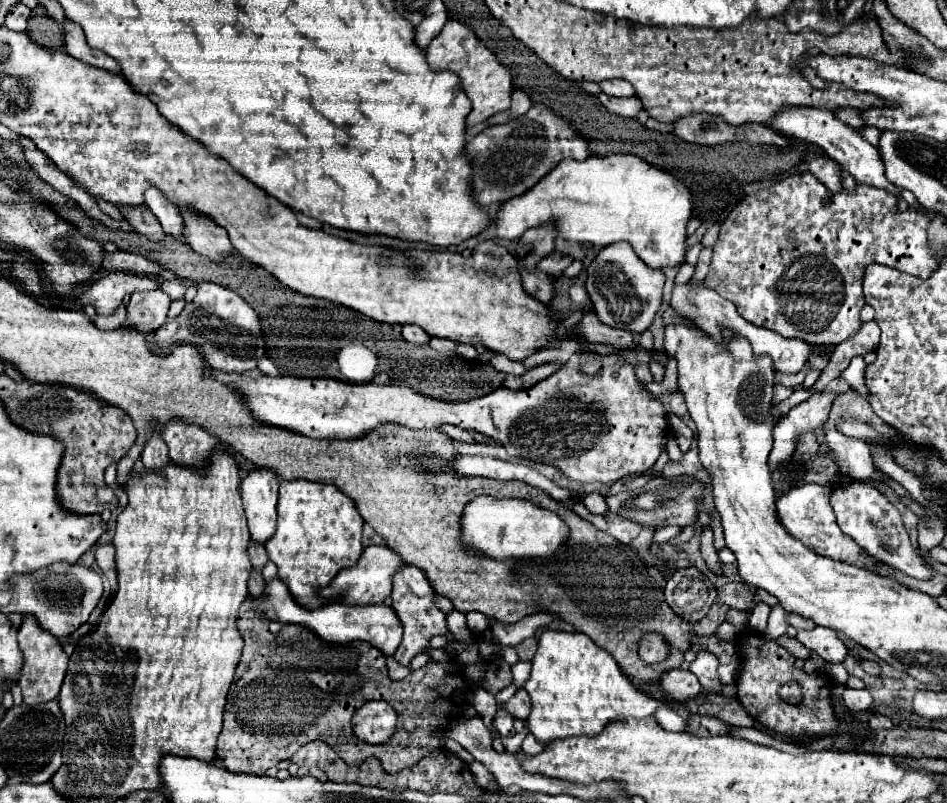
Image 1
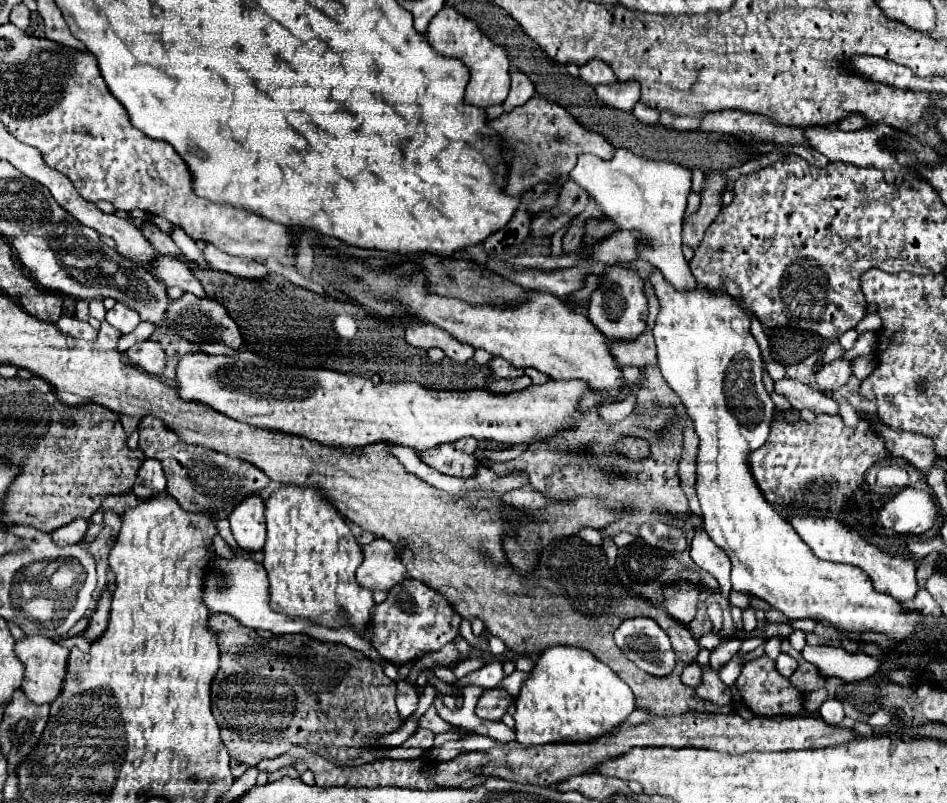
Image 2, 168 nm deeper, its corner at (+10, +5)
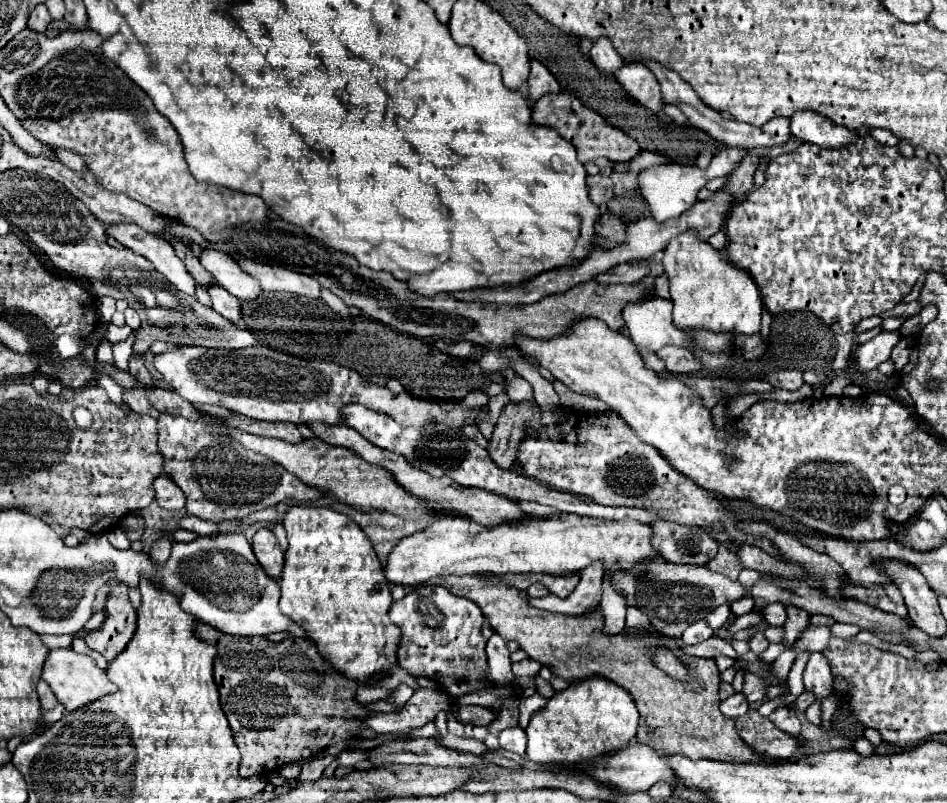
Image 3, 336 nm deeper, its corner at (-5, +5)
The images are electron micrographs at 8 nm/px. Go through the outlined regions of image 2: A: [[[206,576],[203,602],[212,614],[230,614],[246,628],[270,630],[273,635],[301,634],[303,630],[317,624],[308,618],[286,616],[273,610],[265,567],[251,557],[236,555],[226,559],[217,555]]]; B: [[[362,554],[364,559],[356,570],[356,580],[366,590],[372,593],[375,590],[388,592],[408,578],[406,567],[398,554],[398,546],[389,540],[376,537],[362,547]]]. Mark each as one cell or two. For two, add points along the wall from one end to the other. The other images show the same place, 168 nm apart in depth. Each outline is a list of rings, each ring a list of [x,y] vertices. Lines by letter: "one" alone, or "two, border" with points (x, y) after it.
A: one
B: one

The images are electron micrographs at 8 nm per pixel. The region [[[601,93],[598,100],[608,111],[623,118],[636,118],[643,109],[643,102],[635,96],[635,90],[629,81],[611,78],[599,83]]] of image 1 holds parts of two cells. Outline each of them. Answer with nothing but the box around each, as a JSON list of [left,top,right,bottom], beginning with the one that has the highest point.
[[599,78,635,98],[598,93,643,118]]

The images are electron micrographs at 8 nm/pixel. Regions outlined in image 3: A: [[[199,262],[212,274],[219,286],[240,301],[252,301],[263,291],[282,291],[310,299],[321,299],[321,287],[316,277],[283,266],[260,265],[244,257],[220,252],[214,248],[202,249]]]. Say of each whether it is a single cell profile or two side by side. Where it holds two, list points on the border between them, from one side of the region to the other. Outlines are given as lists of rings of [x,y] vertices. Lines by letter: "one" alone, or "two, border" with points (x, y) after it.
A: two, border (235, 256), (234, 258), (259, 283), (263, 290)

